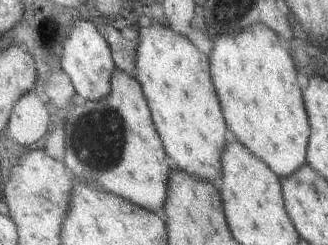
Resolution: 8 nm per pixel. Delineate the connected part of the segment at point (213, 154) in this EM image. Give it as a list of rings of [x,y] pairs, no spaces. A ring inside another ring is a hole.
[[[170,26],[137,27],[139,40],[135,59],[135,76],[141,82],[145,97],[148,99],[149,108],[152,110],[153,122],[161,141],[166,141],[166,153],[172,165],[178,169],[188,171],[190,175],[196,175],[202,179],[216,179],[220,177],[220,155],[226,145],[226,121],[222,117],[220,109],[220,97],[216,86],[212,85],[213,77],[210,77],[210,65],[208,57],[196,49],[194,43],[190,43],[188,37],[176,33]]]

